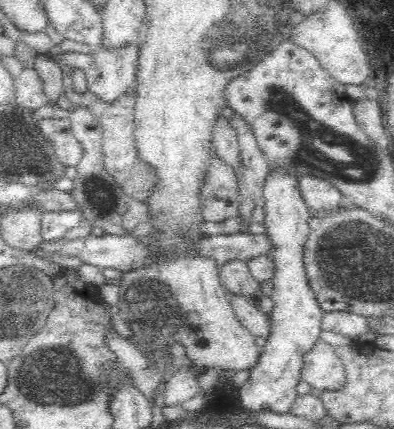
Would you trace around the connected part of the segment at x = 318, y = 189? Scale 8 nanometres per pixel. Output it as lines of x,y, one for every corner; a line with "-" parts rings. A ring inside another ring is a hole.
309,175
297,178
297,189
313,215
336,207
344,198
336,187

